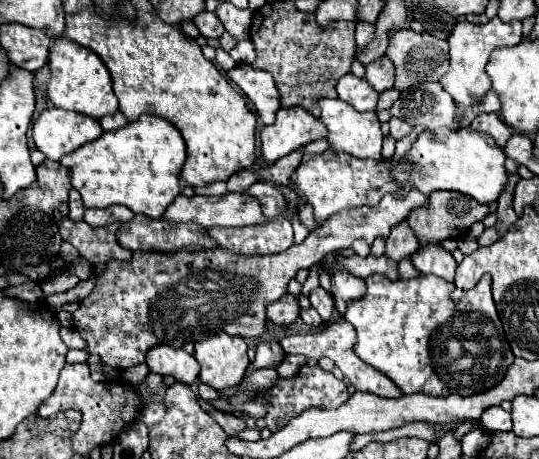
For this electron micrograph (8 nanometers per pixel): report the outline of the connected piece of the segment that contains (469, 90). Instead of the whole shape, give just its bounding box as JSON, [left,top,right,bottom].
[438,18,522,124]

